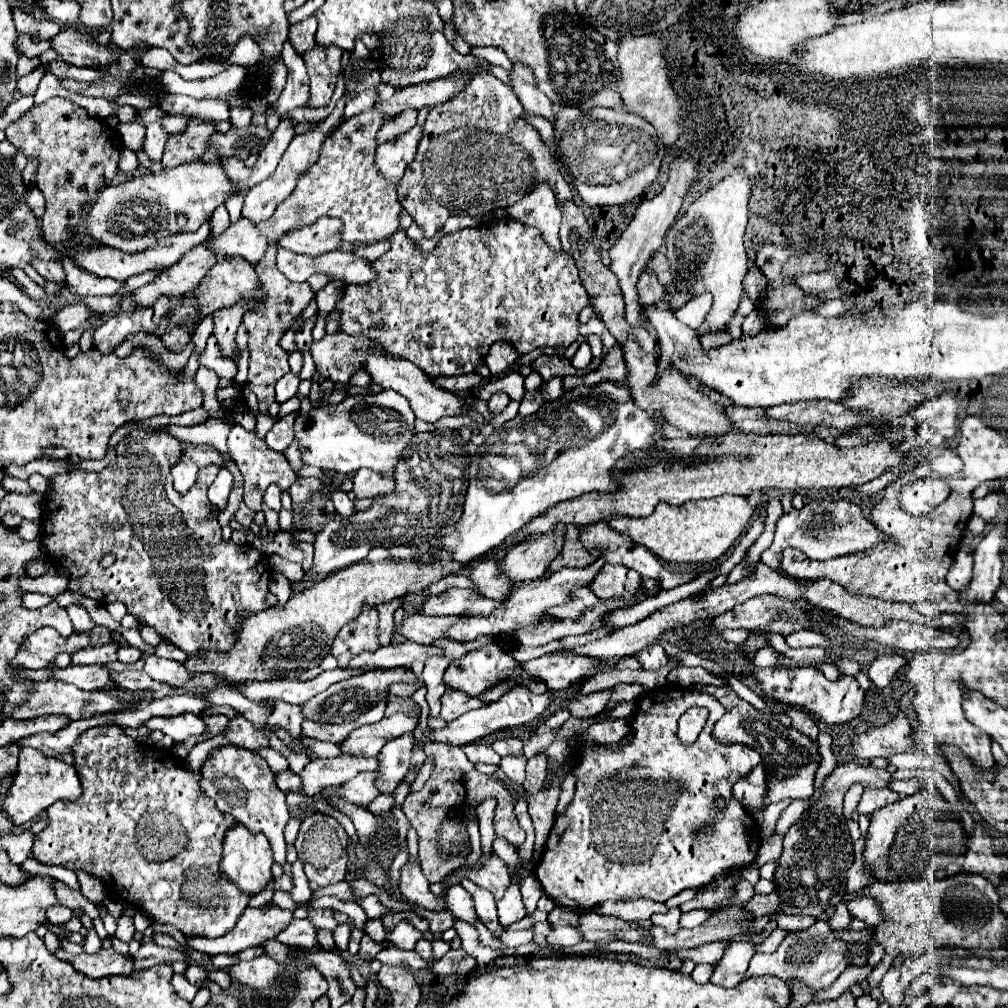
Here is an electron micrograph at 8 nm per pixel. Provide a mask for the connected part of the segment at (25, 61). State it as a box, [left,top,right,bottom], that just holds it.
[17,56,39,78]

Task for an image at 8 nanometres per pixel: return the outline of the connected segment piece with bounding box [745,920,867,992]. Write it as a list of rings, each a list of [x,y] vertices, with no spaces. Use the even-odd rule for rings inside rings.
[[[819,920],[811,928],[801,930],[801,936],[787,936],[779,944],[777,952],[773,952],[773,954],[755,954],[749,962],[745,978],[777,976],[779,980],[787,982],[789,986],[791,986],[793,980],[801,980],[809,990],[817,992],[817,990],[823,990],[829,984],[833,984],[837,980],[837,976],[849,966],[849,956],[845,956],[847,948],[853,948],[853,954],[865,954],[867,952],[861,942],[855,942],[855,944],[841,942],[835,936],[835,932],[829,928],[829,924],[825,920]]]

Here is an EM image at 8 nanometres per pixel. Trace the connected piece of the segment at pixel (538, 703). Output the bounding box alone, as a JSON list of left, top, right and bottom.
[411,686,551,748]

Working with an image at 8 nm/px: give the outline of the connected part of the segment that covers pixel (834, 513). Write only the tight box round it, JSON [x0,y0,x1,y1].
[761,500,885,568]

